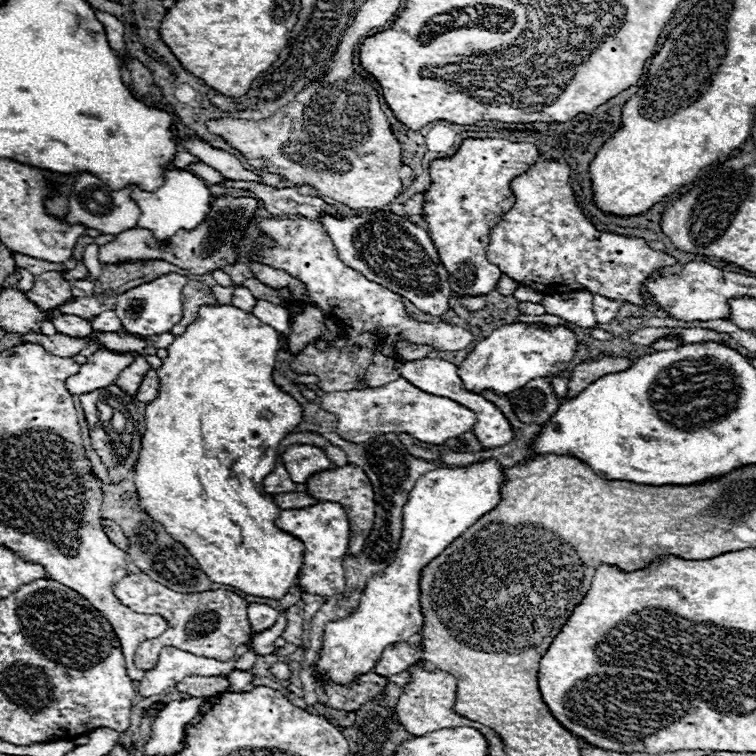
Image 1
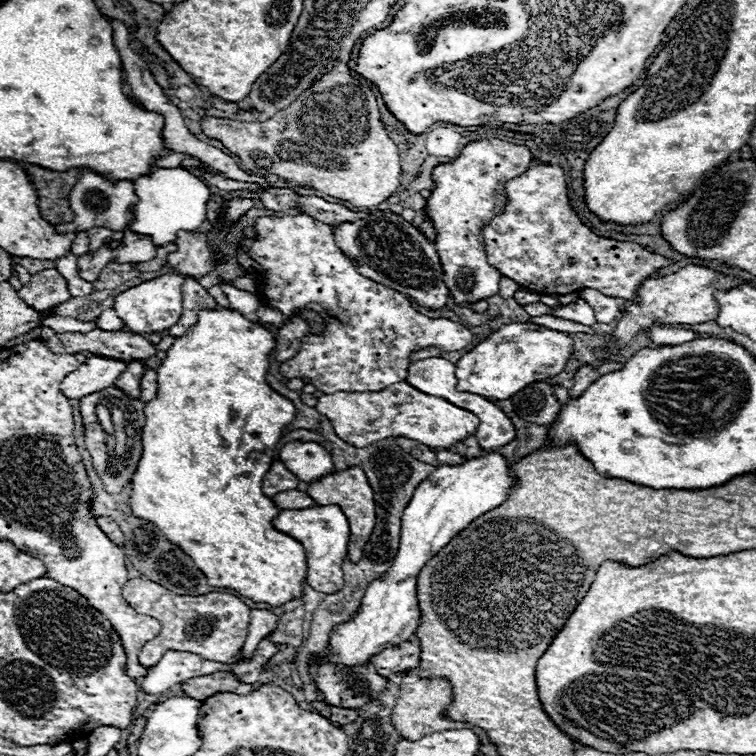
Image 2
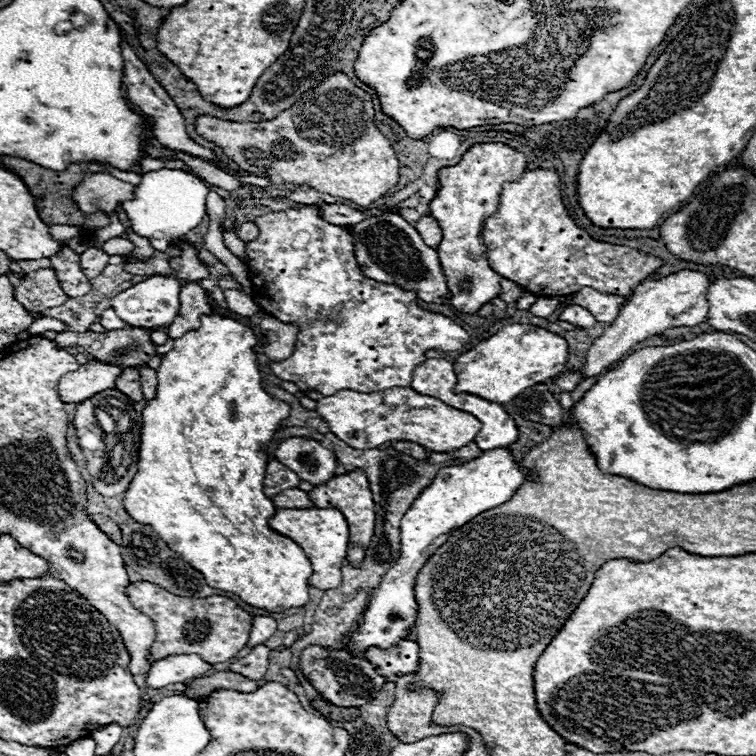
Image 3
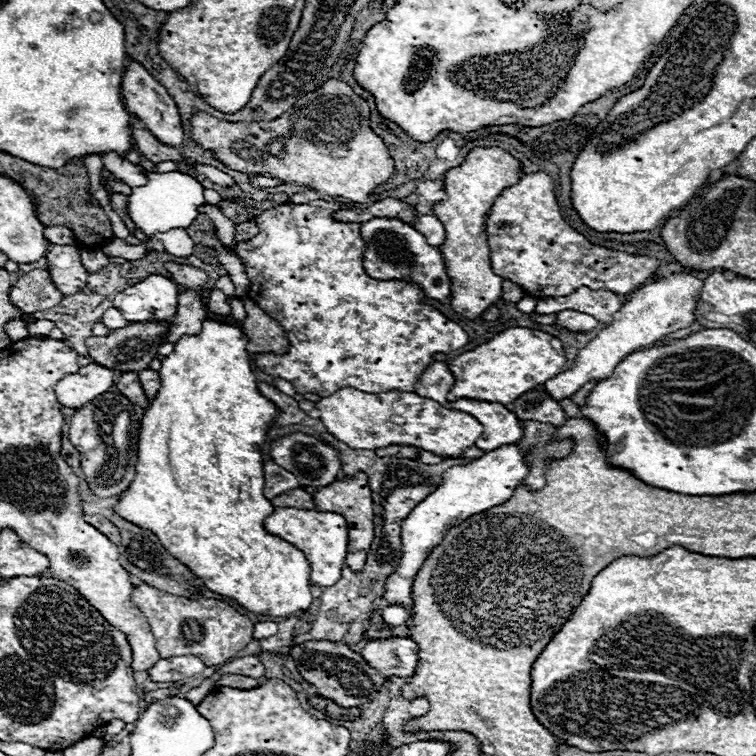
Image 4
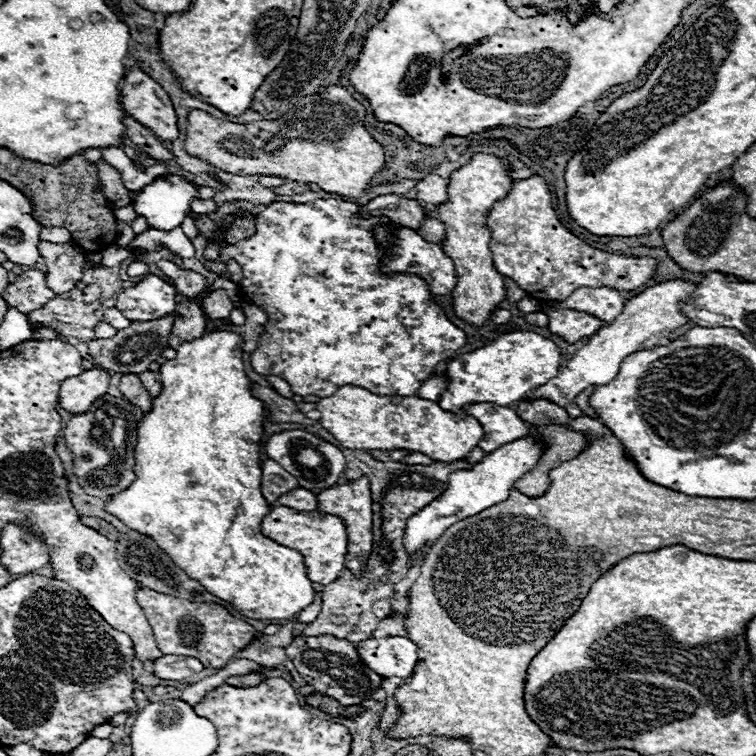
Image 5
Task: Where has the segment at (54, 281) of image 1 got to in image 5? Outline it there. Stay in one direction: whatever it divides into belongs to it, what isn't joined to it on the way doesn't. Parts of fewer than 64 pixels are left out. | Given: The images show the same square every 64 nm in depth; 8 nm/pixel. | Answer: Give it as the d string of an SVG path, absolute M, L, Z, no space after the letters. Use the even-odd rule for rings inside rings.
M28 270L18 274L16 280L10 282L4 290L4 300L8 306L14 306L22 314L42 308L54 296L56 292L46 286L46 274L42 270Z

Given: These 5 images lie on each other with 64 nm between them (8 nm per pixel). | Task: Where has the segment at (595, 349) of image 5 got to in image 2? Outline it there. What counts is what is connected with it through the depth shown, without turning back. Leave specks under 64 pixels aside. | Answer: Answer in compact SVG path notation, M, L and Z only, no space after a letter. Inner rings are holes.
M688 264L676 274L662 276L662 278L648 278L638 290L638 302L628 308L624 318L616 324L614 336L620 344L630 342L630 338L638 332L644 332L654 326L654 322L668 322L668 324L700 324L710 322L718 316L720 306L714 298L716 290L728 290L732 286L742 286L744 280L736 276L728 276L722 272L716 272L706 266Z

